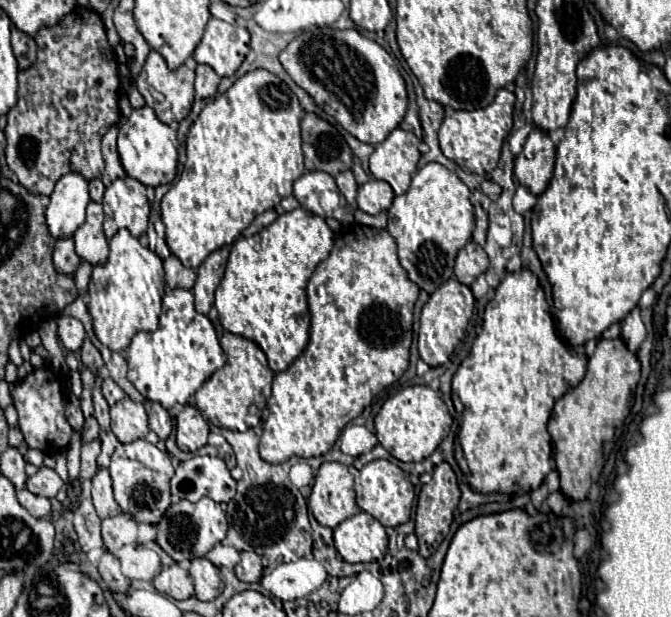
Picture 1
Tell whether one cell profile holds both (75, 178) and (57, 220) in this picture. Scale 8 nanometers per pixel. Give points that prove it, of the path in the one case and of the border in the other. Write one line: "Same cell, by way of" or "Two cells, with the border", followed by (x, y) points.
Same cell, by way of (68, 199)

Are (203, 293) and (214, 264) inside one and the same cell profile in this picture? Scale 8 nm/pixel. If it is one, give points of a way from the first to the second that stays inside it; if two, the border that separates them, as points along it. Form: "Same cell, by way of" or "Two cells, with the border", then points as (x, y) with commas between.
Same cell, by way of (199, 290), (208, 266)

